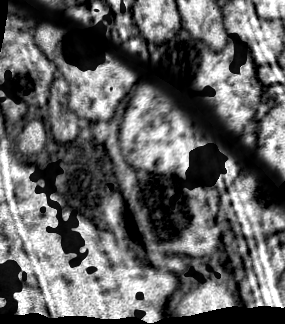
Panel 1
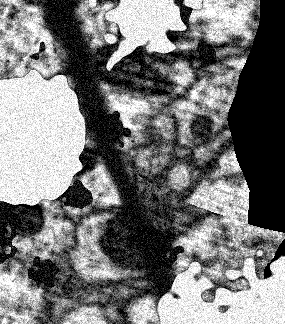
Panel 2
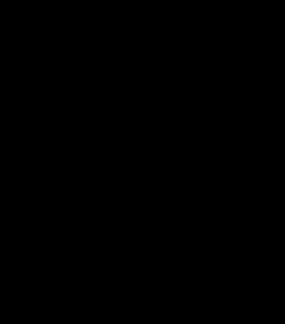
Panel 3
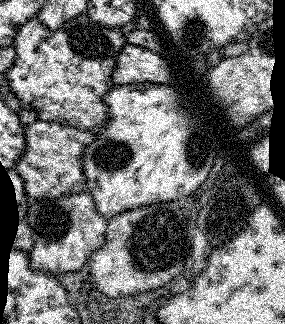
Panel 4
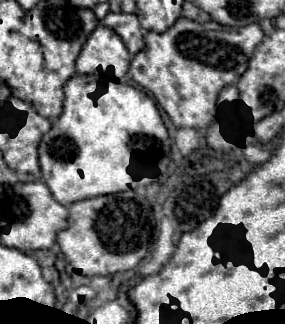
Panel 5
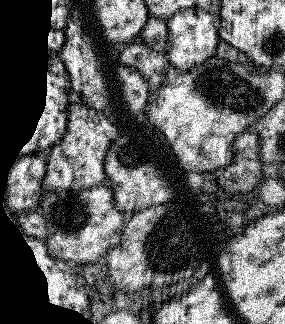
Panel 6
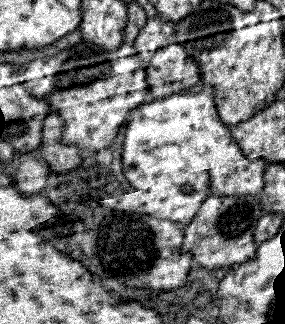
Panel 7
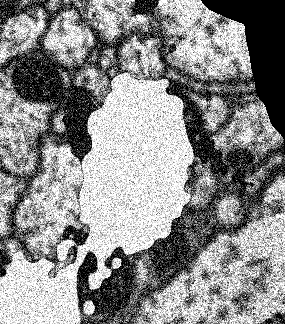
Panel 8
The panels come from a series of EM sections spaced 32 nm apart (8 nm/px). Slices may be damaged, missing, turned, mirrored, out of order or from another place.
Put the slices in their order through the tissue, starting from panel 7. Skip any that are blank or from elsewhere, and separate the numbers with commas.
7, 8, 1, 2, 6, 4, 5

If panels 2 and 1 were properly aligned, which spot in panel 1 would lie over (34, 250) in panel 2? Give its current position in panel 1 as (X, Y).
(260, 223)

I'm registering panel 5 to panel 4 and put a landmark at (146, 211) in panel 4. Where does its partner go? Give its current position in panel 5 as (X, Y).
(106, 198)

